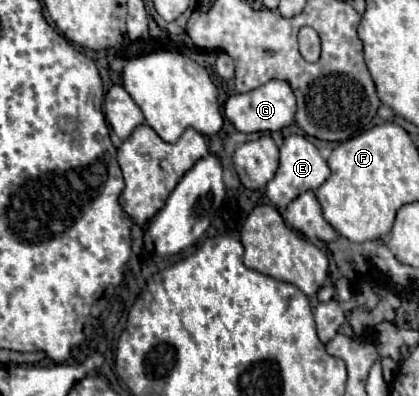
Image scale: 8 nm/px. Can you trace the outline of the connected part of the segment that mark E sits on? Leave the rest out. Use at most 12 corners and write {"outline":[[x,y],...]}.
{"outline":[[303,135],[281,145],[267,197],[285,207],[331,171]]}

